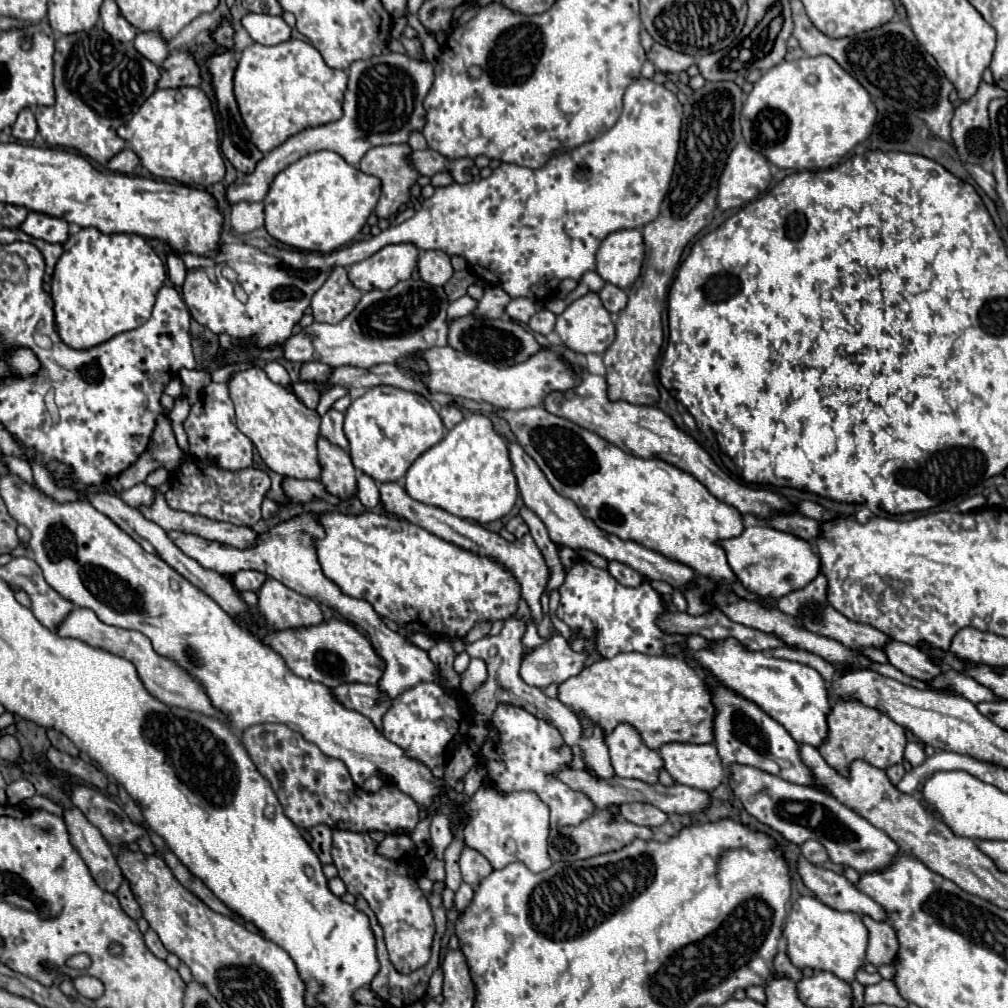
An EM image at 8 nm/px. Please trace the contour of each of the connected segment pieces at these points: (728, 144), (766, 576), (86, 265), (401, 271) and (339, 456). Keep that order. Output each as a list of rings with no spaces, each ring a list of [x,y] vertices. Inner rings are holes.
[[[706,82],[688,96],[682,116],[682,136],[678,162],[670,182],[670,190],[662,202],[656,220],[642,228],[646,244],[646,272],[636,292],[628,294],[628,306],[620,310],[616,320],[616,340],[604,352],[608,396],[632,404],[654,406],[658,388],[654,384],[654,362],[662,348],[662,304],[670,282],[678,268],[686,244],[712,222],[718,196],[718,180],[724,172],[726,158],[738,142],[742,142],[740,110],[744,92],[736,82]]]
[[[764,524],[746,528],[740,536],[720,544],[728,554],[728,564],[738,580],[748,586],[748,590],[756,590],[756,594],[772,594],[772,598],[782,598],[792,590],[802,590],[820,572],[820,558],[812,550],[810,542],[788,532],[772,530]]]
[[[82,228],[76,234],[70,234],[70,238],[64,242],[64,254],[56,264],[50,290],[56,302],[54,312],[60,338],[76,350],[86,350],[98,346],[100,342],[106,342],[120,332],[142,326],[152,314],[156,294],[164,280],[164,262],[158,258],[148,240],[138,234],[102,234],[96,228]]]
[[[410,242],[388,244],[370,258],[352,264],[348,270],[350,282],[362,292],[372,288],[390,290],[396,282],[408,280],[412,276],[418,264],[418,254],[420,250]]]
[[[324,436],[318,438],[318,460],[322,466],[322,482],[332,490],[332,494],[344,494],[344,498],[356,494],[356,470],[352,466],[350,454],[328,442]]]

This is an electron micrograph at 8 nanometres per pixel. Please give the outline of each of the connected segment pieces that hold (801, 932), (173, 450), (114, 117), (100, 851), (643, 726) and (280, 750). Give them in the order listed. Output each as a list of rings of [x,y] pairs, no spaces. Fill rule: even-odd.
[[[800,896],[792,904],[784,924],[784,936],[788,940],[788,956],[798,968],[826,970],[844,982],[852,982],[866,962],[868,928],[864,926],[862,916],[854,912],[838,912],[814,896]]]
[[[160,414],[156,418],[156,430],[148,444],[148,450],[144,450],[144,454],[138,458],[138,462],[128,466],[128,470],[124,470],[120,476],[110,478],[108,484],[110,484],[112,492],[122,494],[124,490],[144,482],[146,476],[160,466],[168,468],[168,472],[176,470],[176,466],[180,466],[184,456],[186,454],[176,444],[176,438],[172,432],[172,422],[170,422],[168,414]]]
[[[100,26],[88,32],[66,34],[56,40],[54,52],[56,104],[32,108],[38,132],[50,146],[72,148],[98,164],[106,164],[126,146],[116,128],[136,114],[156,90],[158,80],[158,66],[144,58],[132,42],[118,42]]]
[[[78,808],[66,810],[64,820],[70,830],[70,840],[76,846],[76,850],[80,852],[86,866],[90,868],[96,884],[102,890],[114,894],[120,888],[124,876],[120,872],[116,856],[112,854],[100,830],[96,830],[96,826],[92,826]]]
[[[622,652],[614,658],[604,658],[588,666],[584,674],[562,682],[558,698],[590,718],[592,724],[600,724],[606,732],[620,722],[632,722],[652,750],[658,750],[668,742],[714,742],[716,710],[712,704],[712,686],[682,658]]]
[[[284,724],[250,726],[242,732],[242,744],[258,772],[272,784],[284,814],[298,828],[312,828],[326,822],[330,828],[338,830],[378,830],[384,834],[394,834],[396,830],[412,832],[420,820],[420,808],[416,802],[394,784],[384,784],[374,794],[356,788],[342,760],[322,754],[316,744],[304,740],[298,732]]]

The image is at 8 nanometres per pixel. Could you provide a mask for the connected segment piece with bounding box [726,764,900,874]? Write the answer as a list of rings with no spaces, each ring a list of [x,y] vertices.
[[[742,764],[728,766],[726,776],[728,786],[732,788],[734,796],[742,802],[748,814],[752,814],[758,822],[770,826],[784,840],[794,842],[798,846],[806,840],[818,840],[826,848],[834,864],[854,868],[858,874],[870,874],[886,870],[892,864],[894,856],[900,852],[896,842],[890,840],[886,832],[872,826],[866,818],[862,818],[860,814],[856,814],[840,800],[822,790],[816,790],[812,786],[798,786],[778,776],[772,776],[760,768]]]

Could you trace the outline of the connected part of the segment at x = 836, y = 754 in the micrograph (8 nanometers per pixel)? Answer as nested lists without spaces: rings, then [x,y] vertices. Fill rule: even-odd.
[[[844,700],[832,702],[826,722],[828,722],[828,736],[818,746],[818,752],[826,760],[826,764],[832,766],[842,776],[848,776],[850,764],[854,760],[864,760],[870,766],[884,770],[892,764],[900,764],[904,758],[904,746],[906,746],[904,728],[874,708],[862,706],[860,702],[844,702]]]

